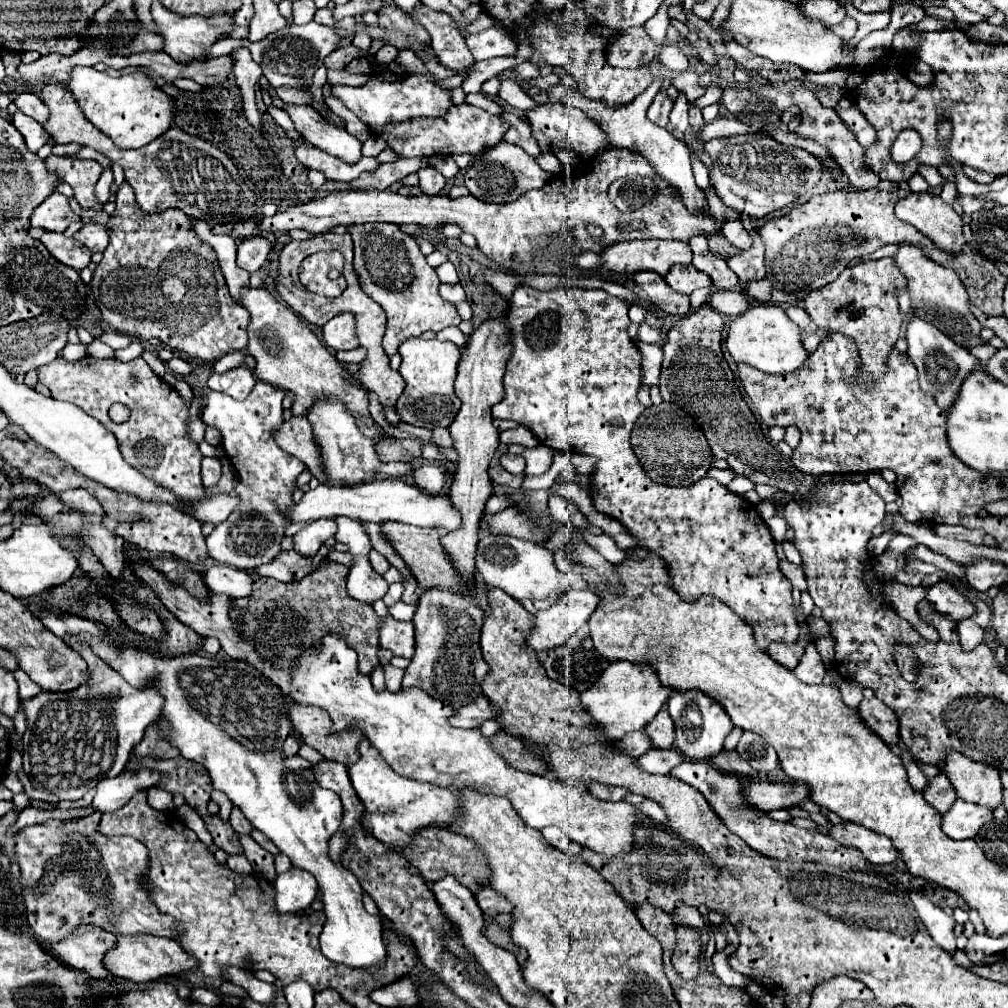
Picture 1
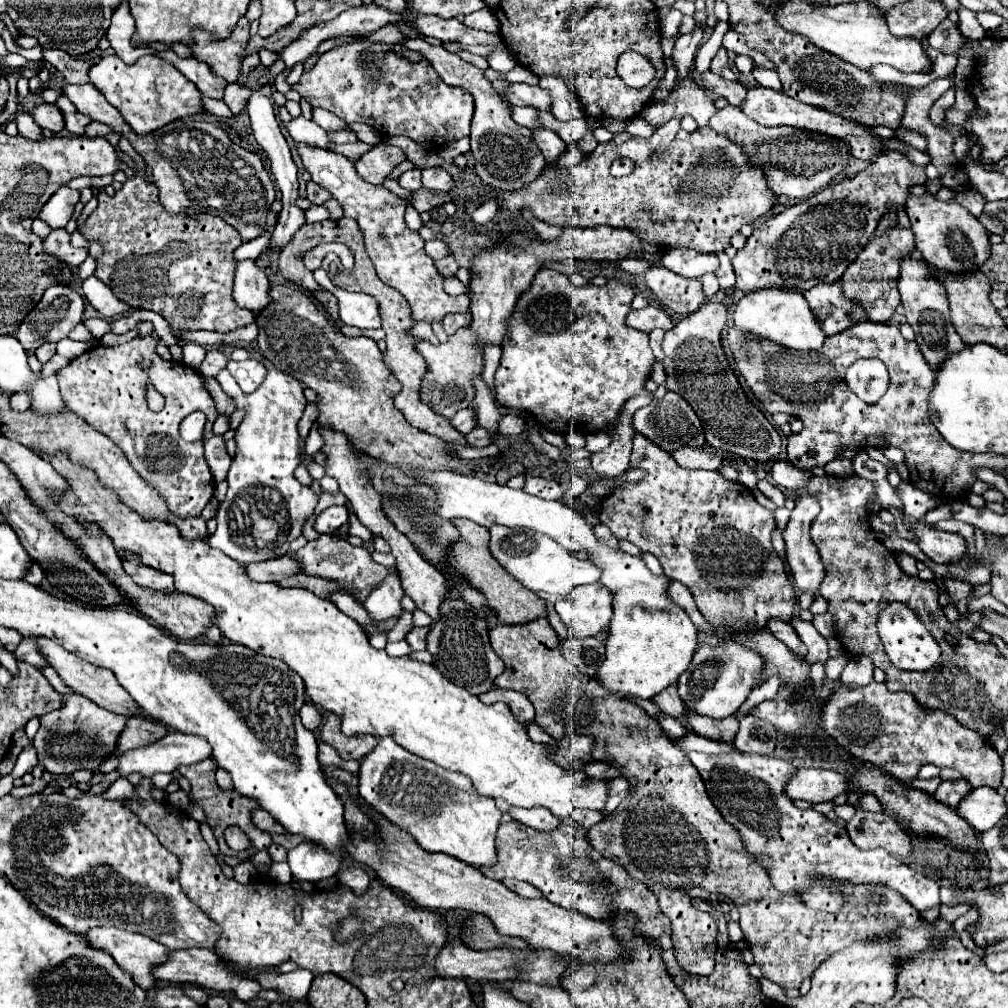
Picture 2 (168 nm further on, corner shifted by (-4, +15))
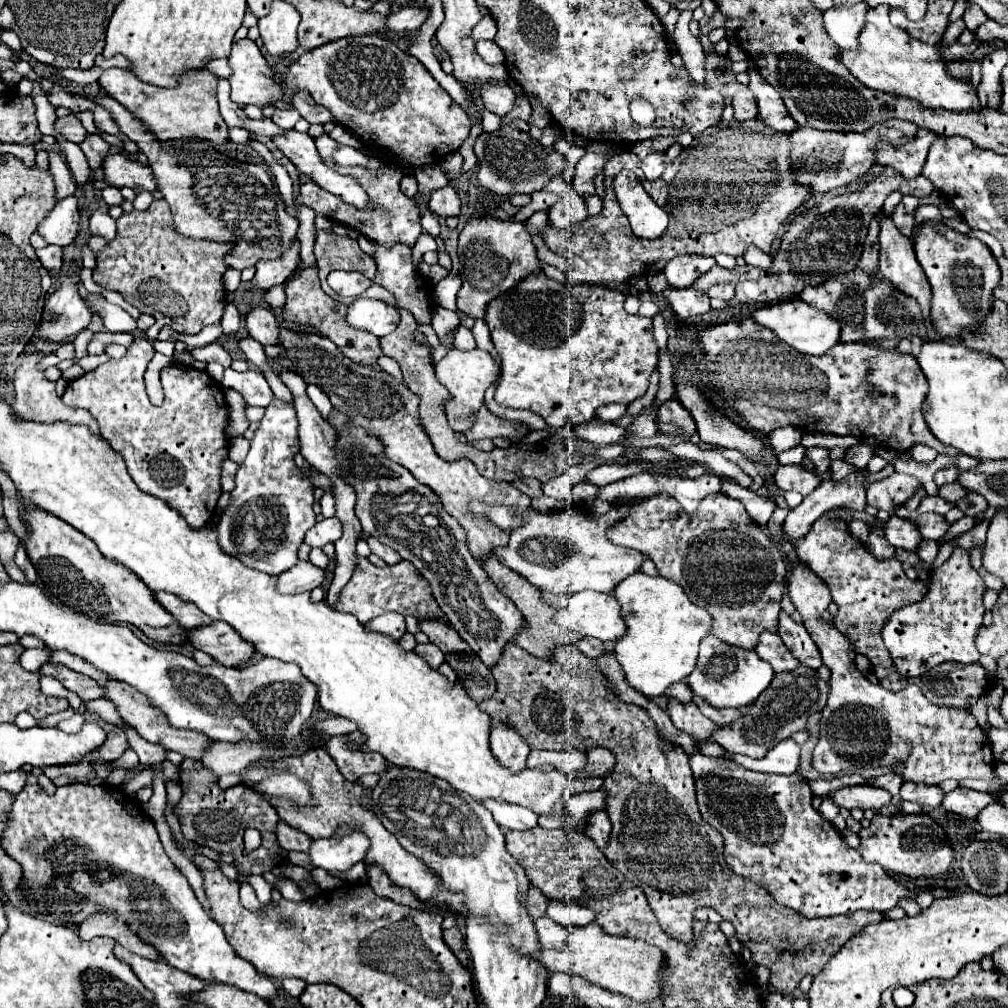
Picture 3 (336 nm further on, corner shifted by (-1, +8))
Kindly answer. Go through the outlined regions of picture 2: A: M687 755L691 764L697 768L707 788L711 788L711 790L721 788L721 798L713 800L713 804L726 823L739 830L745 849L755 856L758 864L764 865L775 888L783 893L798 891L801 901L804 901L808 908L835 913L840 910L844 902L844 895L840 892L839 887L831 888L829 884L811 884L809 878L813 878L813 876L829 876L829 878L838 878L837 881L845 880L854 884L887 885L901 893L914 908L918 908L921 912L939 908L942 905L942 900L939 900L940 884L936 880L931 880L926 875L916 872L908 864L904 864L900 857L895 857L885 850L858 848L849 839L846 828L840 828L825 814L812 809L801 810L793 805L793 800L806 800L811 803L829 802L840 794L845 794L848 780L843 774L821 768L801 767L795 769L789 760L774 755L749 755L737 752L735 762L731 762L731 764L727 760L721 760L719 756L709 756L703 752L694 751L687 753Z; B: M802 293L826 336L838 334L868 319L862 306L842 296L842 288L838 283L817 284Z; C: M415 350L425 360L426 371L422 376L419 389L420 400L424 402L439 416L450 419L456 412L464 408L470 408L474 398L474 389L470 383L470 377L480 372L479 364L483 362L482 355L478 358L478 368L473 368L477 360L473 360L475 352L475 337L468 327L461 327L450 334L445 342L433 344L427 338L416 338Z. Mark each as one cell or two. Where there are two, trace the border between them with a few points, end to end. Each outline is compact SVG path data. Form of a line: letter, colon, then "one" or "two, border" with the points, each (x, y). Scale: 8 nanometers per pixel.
A: two, border (795, 769), (783, 787), (784, 793), (791, 801)
B: one
C: one

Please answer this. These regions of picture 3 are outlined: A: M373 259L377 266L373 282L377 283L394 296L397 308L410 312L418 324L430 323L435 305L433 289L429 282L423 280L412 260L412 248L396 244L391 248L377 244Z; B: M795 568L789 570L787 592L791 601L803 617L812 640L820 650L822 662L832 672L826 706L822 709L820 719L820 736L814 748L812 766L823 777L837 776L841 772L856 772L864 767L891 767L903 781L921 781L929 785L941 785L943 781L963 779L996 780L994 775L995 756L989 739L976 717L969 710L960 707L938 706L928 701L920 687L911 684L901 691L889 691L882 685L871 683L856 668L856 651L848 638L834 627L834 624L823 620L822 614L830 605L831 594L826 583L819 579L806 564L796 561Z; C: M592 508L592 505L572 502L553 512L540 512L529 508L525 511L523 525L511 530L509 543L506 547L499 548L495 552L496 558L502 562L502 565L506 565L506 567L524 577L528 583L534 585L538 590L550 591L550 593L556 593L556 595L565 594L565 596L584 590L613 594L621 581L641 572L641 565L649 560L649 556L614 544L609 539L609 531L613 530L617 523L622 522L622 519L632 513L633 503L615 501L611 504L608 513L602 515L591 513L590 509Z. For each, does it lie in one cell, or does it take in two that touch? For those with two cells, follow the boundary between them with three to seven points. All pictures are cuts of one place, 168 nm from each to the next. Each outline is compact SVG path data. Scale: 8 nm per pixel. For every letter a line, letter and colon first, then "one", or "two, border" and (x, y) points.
A: one
B: one
C: one

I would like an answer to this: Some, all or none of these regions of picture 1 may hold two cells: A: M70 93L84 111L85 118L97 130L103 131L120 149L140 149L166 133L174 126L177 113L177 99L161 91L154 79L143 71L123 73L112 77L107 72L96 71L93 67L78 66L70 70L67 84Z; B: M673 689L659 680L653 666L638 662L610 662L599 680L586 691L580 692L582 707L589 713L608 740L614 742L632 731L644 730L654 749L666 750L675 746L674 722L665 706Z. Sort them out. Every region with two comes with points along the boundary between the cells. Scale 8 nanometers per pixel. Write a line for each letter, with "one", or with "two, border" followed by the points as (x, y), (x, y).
A: one
B: two, border (664, 705), (654, 717), (644, 729)

